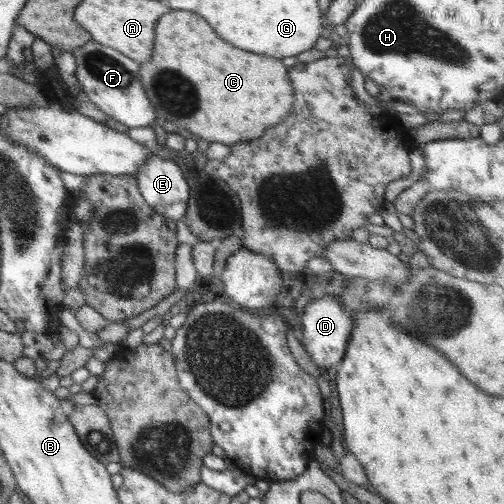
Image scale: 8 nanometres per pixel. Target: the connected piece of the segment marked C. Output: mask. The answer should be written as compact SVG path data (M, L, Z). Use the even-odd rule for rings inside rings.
M171 10L159 18L154 28L154 52L150 60L140 64L140 81L156 109L157 119L170 122L179 132L212 143L232 146L260 138L270 128L282 123L294 108L294 89L288 77L288 67L281 59L250 54L230 46L216 36L209 22L188 10Z

